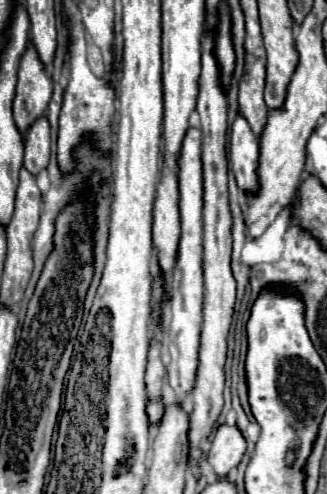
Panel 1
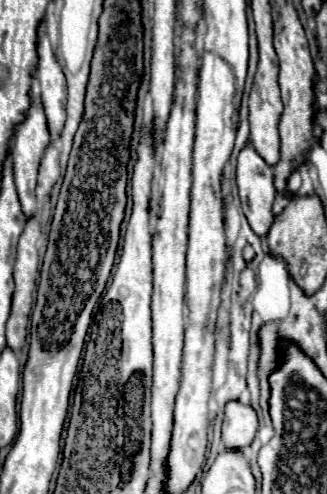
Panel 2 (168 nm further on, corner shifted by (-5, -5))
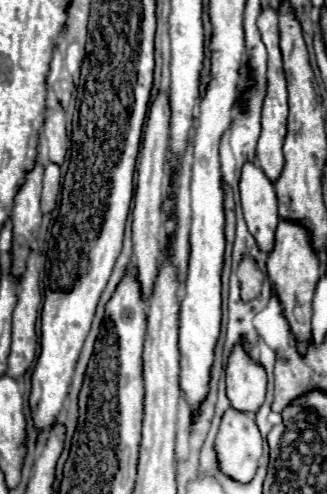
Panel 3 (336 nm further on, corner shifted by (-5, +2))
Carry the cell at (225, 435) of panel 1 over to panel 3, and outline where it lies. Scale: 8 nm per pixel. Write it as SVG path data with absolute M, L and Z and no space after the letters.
M234 346L226 366L226 396L230 406L238 412L258 412L264 404L266 372L256 364L242 346Z

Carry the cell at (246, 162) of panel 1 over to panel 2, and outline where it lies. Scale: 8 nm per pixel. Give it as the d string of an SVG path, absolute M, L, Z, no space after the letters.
M248 145L238 155L236 185L242 201L242 211L258 237L266 237L274 223L272 205L276 199L274 169Z

